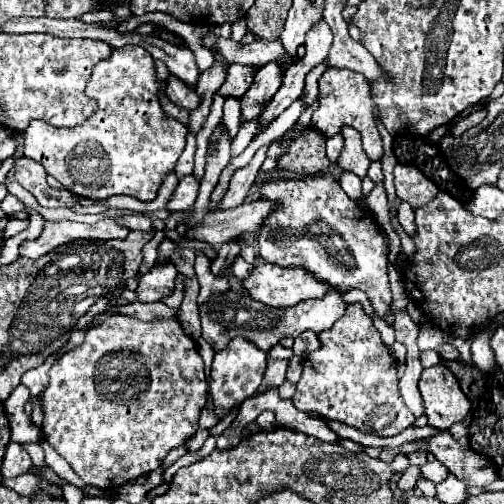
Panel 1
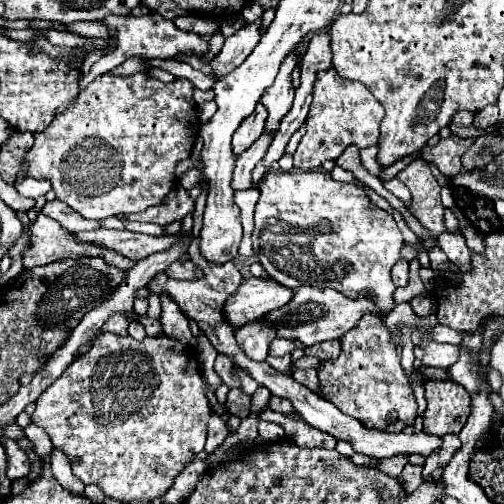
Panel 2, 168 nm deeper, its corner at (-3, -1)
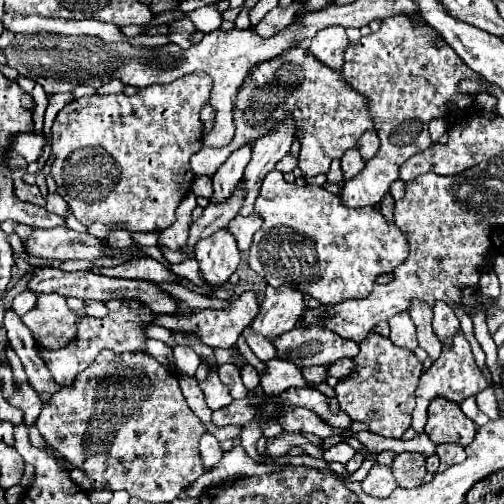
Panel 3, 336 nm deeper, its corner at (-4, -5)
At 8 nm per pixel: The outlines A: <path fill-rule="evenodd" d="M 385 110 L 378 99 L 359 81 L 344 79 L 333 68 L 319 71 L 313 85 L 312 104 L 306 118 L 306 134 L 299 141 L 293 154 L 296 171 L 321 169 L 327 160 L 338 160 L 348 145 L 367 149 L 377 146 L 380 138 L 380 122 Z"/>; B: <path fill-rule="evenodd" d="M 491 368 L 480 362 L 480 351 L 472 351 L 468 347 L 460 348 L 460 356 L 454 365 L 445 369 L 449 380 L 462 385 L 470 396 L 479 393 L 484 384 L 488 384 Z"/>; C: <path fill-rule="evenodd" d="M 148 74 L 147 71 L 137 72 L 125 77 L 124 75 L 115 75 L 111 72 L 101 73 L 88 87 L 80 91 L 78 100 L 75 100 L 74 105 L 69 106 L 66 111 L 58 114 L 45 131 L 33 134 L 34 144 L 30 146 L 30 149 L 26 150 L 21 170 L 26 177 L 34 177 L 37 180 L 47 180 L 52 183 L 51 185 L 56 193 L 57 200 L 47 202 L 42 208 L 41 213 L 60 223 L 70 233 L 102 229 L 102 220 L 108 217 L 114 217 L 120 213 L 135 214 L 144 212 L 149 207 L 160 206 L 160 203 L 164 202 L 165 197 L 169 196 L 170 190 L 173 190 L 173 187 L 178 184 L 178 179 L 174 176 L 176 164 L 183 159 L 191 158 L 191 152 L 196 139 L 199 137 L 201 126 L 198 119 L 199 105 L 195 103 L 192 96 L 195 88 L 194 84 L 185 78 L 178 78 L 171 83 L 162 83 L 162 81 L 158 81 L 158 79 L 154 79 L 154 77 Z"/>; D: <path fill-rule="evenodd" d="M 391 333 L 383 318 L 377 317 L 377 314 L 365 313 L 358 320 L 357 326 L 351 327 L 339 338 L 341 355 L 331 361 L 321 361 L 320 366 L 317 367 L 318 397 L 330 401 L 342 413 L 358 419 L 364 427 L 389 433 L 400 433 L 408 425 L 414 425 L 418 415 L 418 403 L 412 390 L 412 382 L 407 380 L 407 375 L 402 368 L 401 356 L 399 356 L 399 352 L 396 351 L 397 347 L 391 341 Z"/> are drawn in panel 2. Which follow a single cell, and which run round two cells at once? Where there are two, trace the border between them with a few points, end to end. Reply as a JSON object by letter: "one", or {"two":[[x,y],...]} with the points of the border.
{"A":"one","B":"one","C":{"two":[[57,200],[65,202],[83,217],[101,220]]},"D":"one"}

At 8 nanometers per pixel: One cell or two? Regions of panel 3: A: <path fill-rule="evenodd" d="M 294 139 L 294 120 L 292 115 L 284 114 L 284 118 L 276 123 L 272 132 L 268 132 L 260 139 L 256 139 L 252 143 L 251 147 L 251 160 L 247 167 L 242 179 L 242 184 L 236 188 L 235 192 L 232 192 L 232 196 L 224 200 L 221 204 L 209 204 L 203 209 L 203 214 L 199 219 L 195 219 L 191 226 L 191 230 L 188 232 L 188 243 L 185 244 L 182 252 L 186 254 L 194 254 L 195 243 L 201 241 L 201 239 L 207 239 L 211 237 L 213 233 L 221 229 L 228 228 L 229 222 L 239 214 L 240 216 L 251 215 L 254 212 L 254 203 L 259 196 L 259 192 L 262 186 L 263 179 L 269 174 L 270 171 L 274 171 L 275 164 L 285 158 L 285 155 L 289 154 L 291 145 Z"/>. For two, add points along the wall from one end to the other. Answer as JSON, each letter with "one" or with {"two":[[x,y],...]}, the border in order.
{"A":{"two":[[242,184],[243,198],[238,213]]}}

